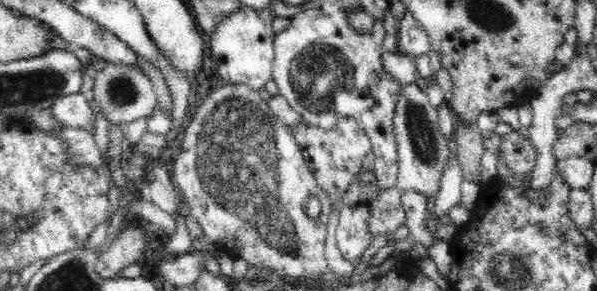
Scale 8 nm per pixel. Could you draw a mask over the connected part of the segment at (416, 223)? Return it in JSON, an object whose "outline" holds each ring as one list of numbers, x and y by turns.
{"outline":[[408,190,401,192,401,203,407,216,406,226,410,230,412,241,421,243,428,250,436,237,425,226,427,198,415,190]]}

